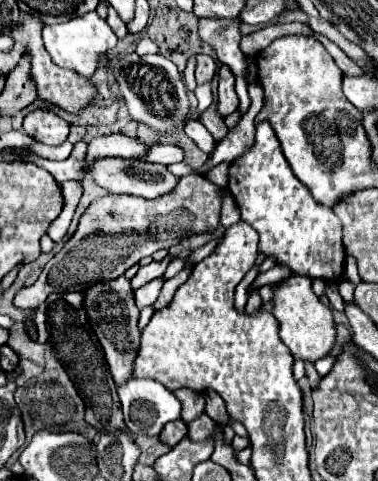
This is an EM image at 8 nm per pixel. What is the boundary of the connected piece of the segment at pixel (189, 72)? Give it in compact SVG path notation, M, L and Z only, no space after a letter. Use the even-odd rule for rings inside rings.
M192 56L184 70L184 82L188 90L195 90L197 83L195 80L196 58Z

